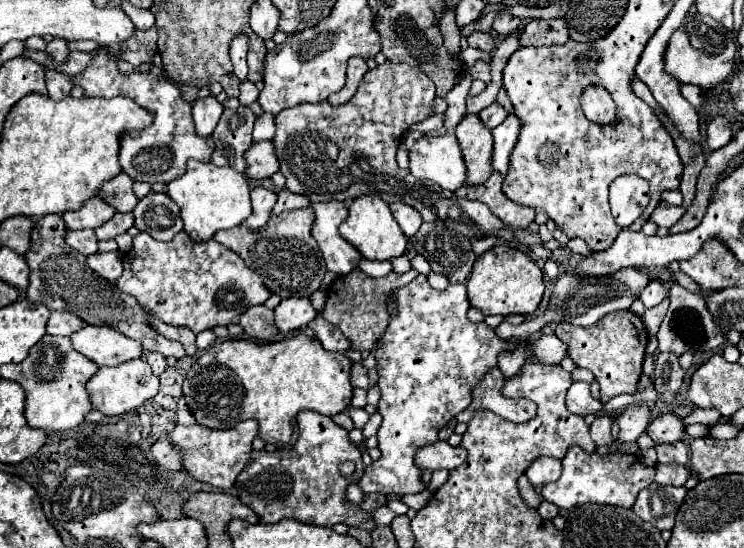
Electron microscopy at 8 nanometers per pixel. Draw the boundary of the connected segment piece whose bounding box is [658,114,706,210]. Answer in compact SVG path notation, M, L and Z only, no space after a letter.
M658 114L658 118L662 120L662 124L668 128L668 132L672 134L674 138L674 144L678 148L678 154L682 158L682 164L684 164L684 172L682 172L682 182L680 182L680 192L684 196L684 202L682 202L682 208L690 208L692 202L694 202L694 196L696 196L696 178L700 174L700 170L704 168L704 148L702 146L694 146L694 144L688 144L680 132L674 130L672 126L672 120L668 120L666 114Z

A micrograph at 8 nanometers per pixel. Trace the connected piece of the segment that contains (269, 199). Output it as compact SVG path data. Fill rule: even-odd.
M254 188L252 190L252 216L246 218L242 226L248 226L252 230L264 226L270 218L270 210L274 208L276 198L278 196L274 192L268 192L266 188Z

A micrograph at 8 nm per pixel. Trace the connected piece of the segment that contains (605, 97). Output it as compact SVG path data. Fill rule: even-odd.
M586 88L582 94L582 110L588 120L600 126L616 124L616 104L604 88Z

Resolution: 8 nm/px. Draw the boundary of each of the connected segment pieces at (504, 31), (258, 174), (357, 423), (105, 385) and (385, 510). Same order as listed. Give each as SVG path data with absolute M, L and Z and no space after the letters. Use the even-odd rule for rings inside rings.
M500 10L498 12L498 16L496 16L496 20L494 20L494 26L492 26L500 36L510 36L510 34L514 34L518 28L520 28L520 18L516 18L516 16L512 16L510 12L506 12L506 10Z
M272 140L254 142L244 156L246 156L246 164L248 164L246 174L248 174L250 178L254 178L254 180L268 178L268 176L272 176L274 172L280 170Z
M350 408L348 410L350 412L350 418L352 418L352 422L354 422L354 428L364 428L364 424L368 422L368 412L366 410L362 410L362 408Z
M138 358L138 360L130 360L130 362L124 362L114 368L110 368L110 366L98 368L98 372L88 380L86 390L88 390L90 400L96 410L104 412L106 416L120 416L128 410L138 408L140 404L144 404L146 400L150 400L158 394L158 376L152 372L148 362Z
M380 506L380 508L376 508L376 510L372 510L374 512L374 522L376 524L382 524L382 526L388 526L390 522L392 522L392 518L396 516L388 506Z

